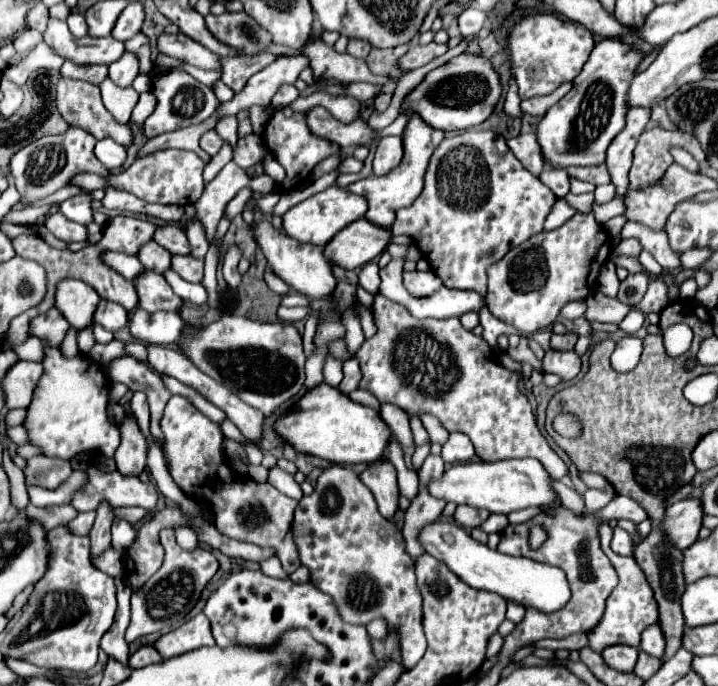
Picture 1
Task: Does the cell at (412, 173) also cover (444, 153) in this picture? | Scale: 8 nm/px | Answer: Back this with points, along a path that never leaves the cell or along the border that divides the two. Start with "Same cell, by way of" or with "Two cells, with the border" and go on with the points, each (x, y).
Two cells, with the border (390, 230), (395, 223), (397, 212), (409, 207), (423, 191), (424, 175), (427, 171), (429, 160), (435, 148), (445, 138)

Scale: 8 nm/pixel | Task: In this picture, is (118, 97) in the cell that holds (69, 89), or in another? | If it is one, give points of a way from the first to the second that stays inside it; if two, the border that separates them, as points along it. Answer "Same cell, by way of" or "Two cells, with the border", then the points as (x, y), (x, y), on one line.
Two cells, with the border (98, 85), (102, 94), (103, 104), (113, 115), (113, 118), (122, 123), (129, 123)

